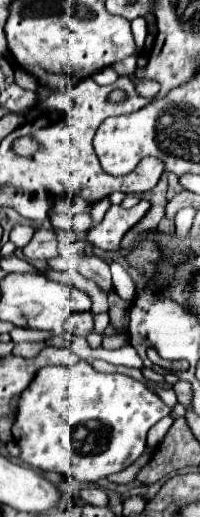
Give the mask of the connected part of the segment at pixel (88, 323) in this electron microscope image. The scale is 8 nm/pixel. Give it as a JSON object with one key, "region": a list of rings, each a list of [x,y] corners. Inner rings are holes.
{"region":[[[79,312],[75,316],[69,316],[65,322],[65,330],[75,336],[87,336],[93,330],[91,312]]]}

